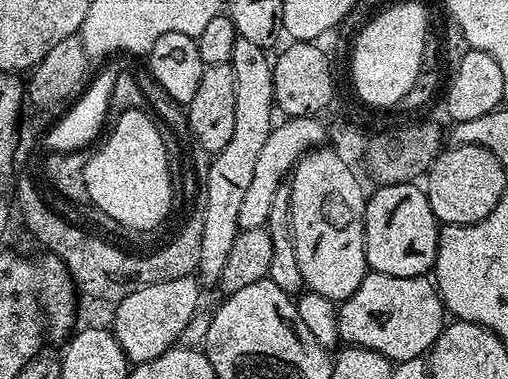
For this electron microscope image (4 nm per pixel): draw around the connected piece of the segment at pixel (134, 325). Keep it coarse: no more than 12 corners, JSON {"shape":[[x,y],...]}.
{"shape":[[194,276],[148,284],[113,307],[131,363],[172,349],[198,310]]}

